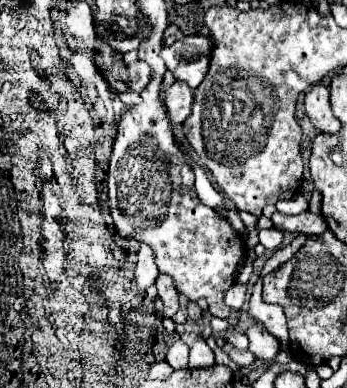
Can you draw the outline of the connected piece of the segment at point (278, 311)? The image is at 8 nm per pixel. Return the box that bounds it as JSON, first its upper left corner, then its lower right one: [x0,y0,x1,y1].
[249,279,289,351]

